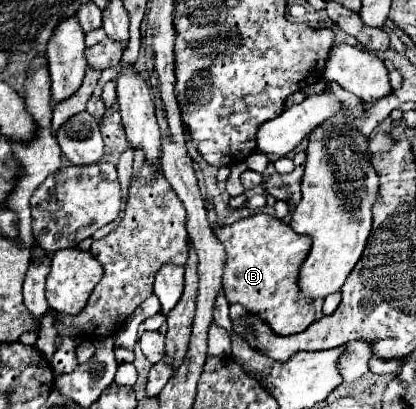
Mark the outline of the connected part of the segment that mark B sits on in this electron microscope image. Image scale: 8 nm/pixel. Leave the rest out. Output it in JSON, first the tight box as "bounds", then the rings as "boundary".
{"bounds":[216,213,316,335],"boundary":[[[258,213],[232,225],[216,227],[218,241],[226,247],[224,295],[228,303],[240,303],[246,311],[260,317],[276,335],[294,335],[304,331],[316,317],[314,305],[304,299],[296,287],[296,273],[308,255],[310,237],[298,235],[282,219]]]}

